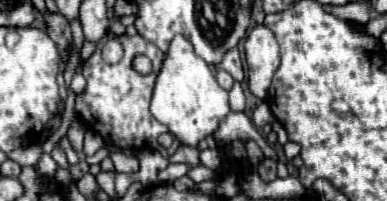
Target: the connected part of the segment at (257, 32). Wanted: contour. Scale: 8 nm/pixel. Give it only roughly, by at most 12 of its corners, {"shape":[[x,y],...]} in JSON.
{"shape":[[267,26],[245,40],[249,90],[265,100],[279,66],[279,46]]}

